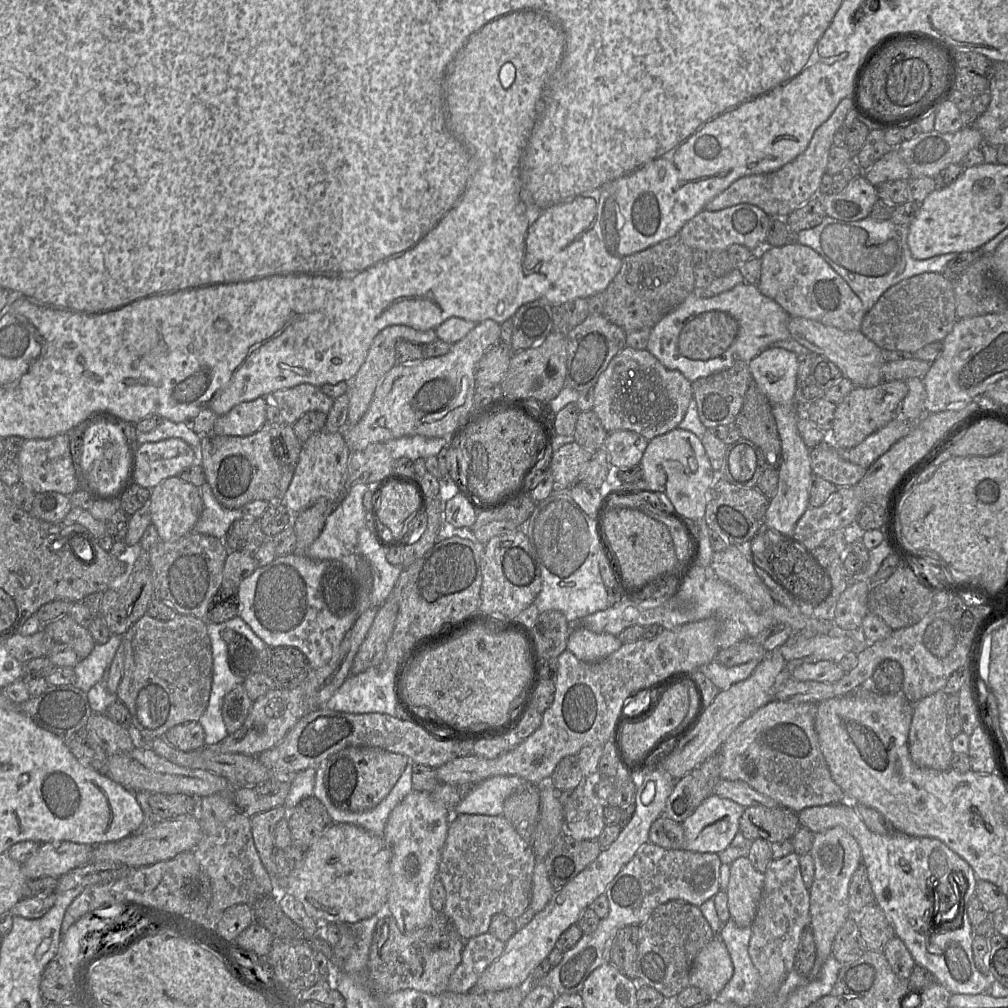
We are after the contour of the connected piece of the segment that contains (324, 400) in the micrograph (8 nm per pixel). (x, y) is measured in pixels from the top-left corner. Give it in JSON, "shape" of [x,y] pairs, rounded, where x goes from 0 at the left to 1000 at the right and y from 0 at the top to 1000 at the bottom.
{"shape":[[[307,380],[273,388],[267,395],[277,406],[281,419],[287,422],[291,422],[307,408],[325,411],[331,400],[331,397],[321,391],[318,385]]]}

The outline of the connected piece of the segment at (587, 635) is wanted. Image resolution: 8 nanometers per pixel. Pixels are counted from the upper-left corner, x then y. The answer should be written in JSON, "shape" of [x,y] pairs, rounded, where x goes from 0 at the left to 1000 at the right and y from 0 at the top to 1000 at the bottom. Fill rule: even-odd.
{"shape":[[[568,622],[563,634],[562,644],[573,654],[588,658],[594,657],[616,642],[612,631],[604,628],[591,628],[578,622]]]}

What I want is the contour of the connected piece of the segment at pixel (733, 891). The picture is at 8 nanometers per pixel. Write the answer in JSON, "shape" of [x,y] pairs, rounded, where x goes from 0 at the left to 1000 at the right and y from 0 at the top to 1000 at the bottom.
{"shape":[[[733,850],[724,858],[723,877],[719,883],[724,911],[732,920],[745,920],[758,880],[759,867],[752,865],[741,850]]]}

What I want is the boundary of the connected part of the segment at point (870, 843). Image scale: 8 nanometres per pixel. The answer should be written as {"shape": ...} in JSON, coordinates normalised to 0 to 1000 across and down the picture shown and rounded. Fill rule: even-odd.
{"shape":[[[841,794],[815,800],[801,801],[792,806],[794,818],[807,826],[818,824],[826,820],[836,820],[850,834],[854,842],[855,857],[859,860],[868,896],[876,903],[883,914],[888,928],[898,937],[909,957],[922,962],[930,975],[937,978],[943,986],[969,987],[977,985],[987,973],[984,968],[976,967],[967,957],[964,944],[965,918],[961,914],[959,900],[961,893],[967,889],[970,874],[965,862],[950,847],[928,831],[906,830],[892,825],[872,828],[862,823],[850,807],[847,798]],[[943,871],[948,876],[948,882],[953,886],[955,874],[956,906],[952,911],[949,906],[949,895],[946,896],[946,880]]]}

